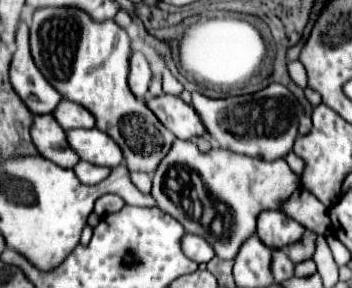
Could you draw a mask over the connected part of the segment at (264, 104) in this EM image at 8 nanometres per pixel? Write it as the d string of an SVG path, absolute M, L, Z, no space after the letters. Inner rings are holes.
M269 84L267 88L249 96L235 96L235 98L221 98L221 100L213 100L203 94L193 94L191 106L205 122L207 134L219 148L239 152L245 156L257 156L263 160L285 158L291 152L297 136L299 116L303 112L295 96L285 86L279 84ZM229 106L239 106L239 124L225 124Z

